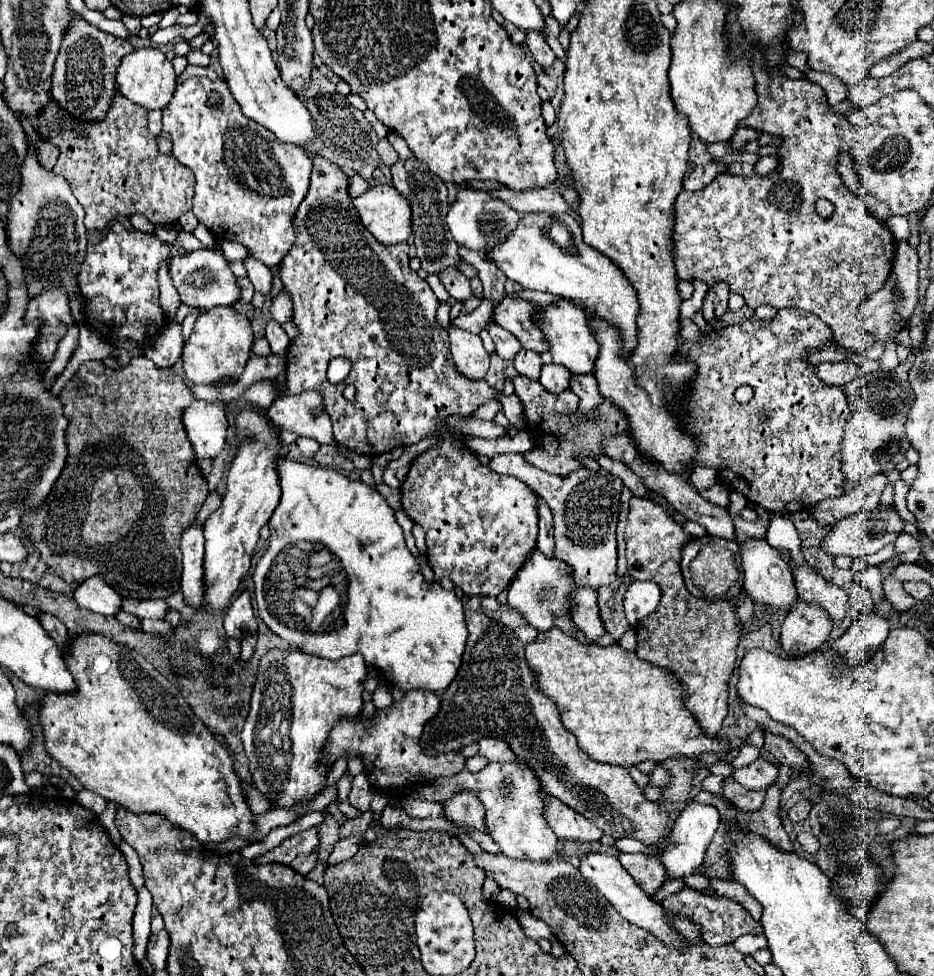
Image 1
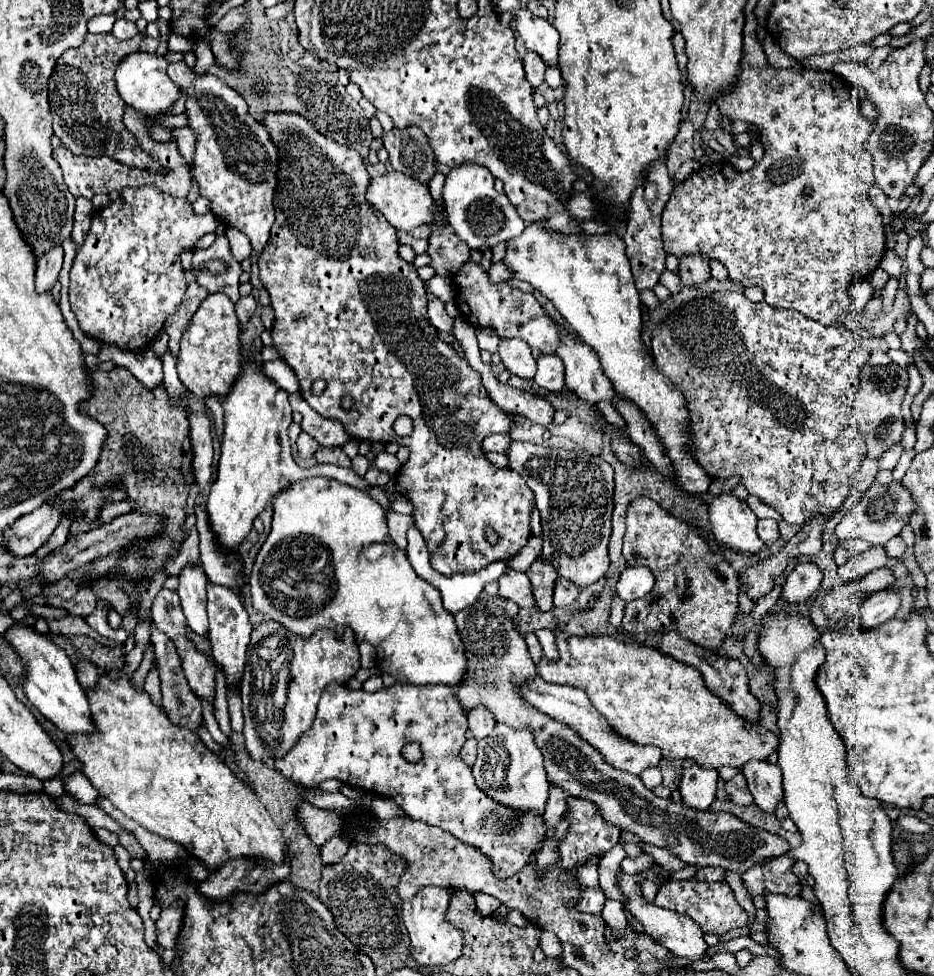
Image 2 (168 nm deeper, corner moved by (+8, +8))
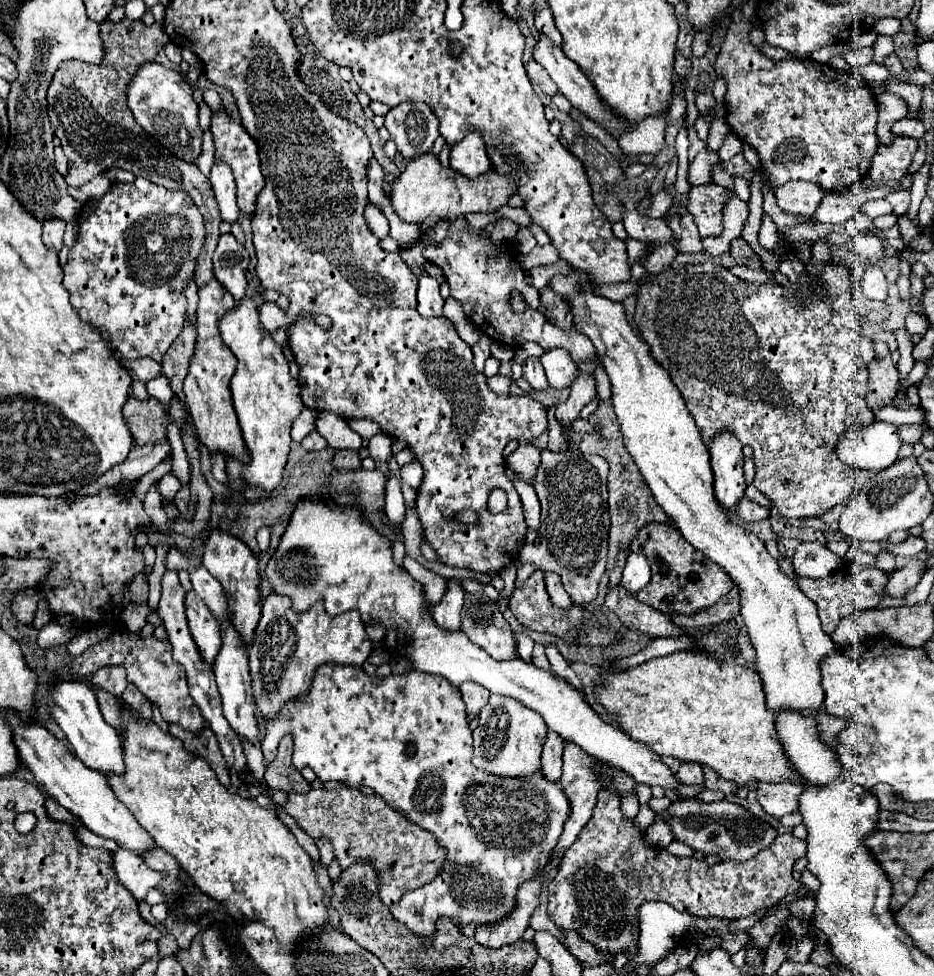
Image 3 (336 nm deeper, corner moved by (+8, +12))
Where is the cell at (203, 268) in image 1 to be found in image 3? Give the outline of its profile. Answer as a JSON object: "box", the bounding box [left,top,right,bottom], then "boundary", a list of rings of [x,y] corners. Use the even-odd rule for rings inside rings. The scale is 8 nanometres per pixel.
{"box":[213,234,249,302],"boundary":[[[221,234],[215,258],[213,258],[213,274],[219,284],[239,302],[245,296],[247,280],[245,270],[249,268],[247,250],[235,240],[233,234]]]}

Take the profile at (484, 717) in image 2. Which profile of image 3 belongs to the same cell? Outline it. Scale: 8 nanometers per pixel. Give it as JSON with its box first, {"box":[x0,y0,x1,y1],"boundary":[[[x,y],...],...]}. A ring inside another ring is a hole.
{"box":[459,682,489,718],"boundary":[[[463,682],[459,686],[461,690],[461,696],[463,696],[463,702],[467,706],[467,714],[471,718],[477,718],[479,716],[479,710],[487,704],[487,698],[489,698],[489,690],[475,684],[475,682]]]}

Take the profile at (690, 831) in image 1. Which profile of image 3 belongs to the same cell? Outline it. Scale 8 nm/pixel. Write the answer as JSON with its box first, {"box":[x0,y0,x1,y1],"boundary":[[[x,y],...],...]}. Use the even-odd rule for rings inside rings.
{"box":[675,762,705,786],"boundary":[[[683,762],[679,766],[679,770],[677,770],[675,776],[679,776],[679,782],[681,784],[687,784],[687,786],[693,786],[693,784],[701,786],[705,782],[703,768],[699,764],[695,764],[695,762]]]}

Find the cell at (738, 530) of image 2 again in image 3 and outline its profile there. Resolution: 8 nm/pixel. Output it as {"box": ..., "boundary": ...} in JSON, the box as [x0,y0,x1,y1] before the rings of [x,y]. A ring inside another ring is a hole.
{"box":[711,432,745,512],"boundary":[[[731,432],[719,434],[711,444],[711,468],[715,474],[715,498],[727,512],[735,512],[735,506],[745,496],[743,478],[743,454],[741,444],[735,442]]]}

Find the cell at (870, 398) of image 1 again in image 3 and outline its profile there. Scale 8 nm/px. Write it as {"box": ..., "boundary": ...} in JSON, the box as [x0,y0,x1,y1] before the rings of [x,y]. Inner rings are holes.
{"box":[867,342,899,412],"boundary":[[[875,342],[873,346],[875,358],[867,366],[869,368],[867,404],[873,412],[877,412],[881,406],[893,402],[899,386],[899,370],[891,360],[891,352],[885,342]]]}

